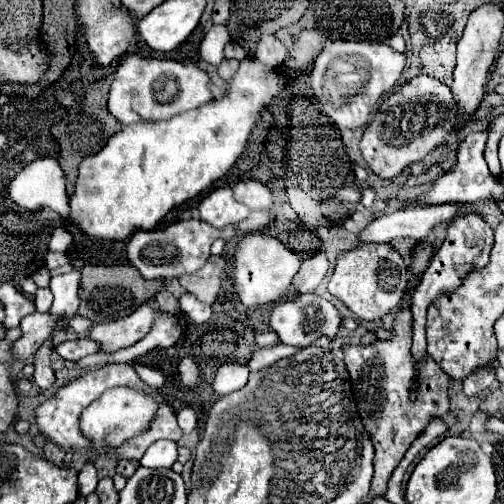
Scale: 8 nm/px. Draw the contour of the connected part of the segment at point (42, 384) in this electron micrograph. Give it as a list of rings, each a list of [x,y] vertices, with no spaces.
[[[47,340],[47,342],[39,348],[39,352],[37,352],[37,362],[35,362],[35,376],[33,376],[33,380],[35,380],[35,384],[39,386],[41,392],[49,390],[49,388],[53,386],[53,382],[55,382],[55,374],[53,374],[53,370],[49,368],[49,352],[51,352],[51,348],[53,348],[53,344],[51,344],[51,340]]]

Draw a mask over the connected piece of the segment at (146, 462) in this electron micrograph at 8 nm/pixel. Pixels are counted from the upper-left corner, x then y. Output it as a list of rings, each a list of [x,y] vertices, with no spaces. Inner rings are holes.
[[[159,440],[147,448],[143,458],[139,460],[145,468],[171,468],[177,460],[177,444],[171,440]]]

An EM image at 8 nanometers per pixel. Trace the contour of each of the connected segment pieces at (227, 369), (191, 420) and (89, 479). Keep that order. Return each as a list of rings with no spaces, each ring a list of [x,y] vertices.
[[[223,364],[219,366],[215,380],[213,380],[213,390],[219,396],[231,394],[239,388],[243,388],[247,384],[247,376],[249,376],[249,368],[243,364]]]
[[[183,408],[181,412],[179,412],[179,418],[177,418],[177,422],[179,422],[179,428],[185,432],[185,434],[189,434],[193,428],[195,428],[195,424],[197,424],[197,418],[195,418],[195,410],[193,408]]]
[[[87,460],[87,464],[83,466],[81,474],[79,474],[79,494],[81,496],[87,496],[91,492],[95,492],[95,486],[97,486],[97,468],[93,464],[93,460]]]

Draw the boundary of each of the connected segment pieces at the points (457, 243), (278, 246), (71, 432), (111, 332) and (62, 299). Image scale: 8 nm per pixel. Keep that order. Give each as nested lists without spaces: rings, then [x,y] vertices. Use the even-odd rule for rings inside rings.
[[[469,212],[465,216],[459,216],[459,218],[455,218],[449,224],[445,242],[441,244],[439,252],[431,258],[431,264],[425,270],[423,278],[421,278],[421,284],[413,292],[413,306],[411,306],[413,308],[413,318],[415,318],[413,320],[413,356],[417,360],[421,360],[425,356],[425,348],[427,348],[427,340],[425,340],[425,312],[427,312],[431,300],[435,300],[435,296],[439,296],[443,292],[453,292],[459,286],[459,280],[463,280],[463,276],[467,272],[487,264],[491,248],[493,248],[493,230],[481,218],[479,212]]]
[[[253,232],[237,242],[237,248],[233,252],[233,266],[235,266],[233,278],[239,290],[237,292],[239,300],[245,306],[261,306],[277,302],[285,294],[285,290],[291,286],[291,280],[301,266],[301,260],[297,258],[297,254],[285,248],[279,238],[263,232]]]
[[[109,364],[109,366],[101,368],[101,370],[89,372],[89,374],[81,376],[81,378],[69,382],[67,386],[55,390],[55,394],[35,410],[35,414],[37,414],[37,424],[39,424],[41,434],[45,434],[49,440],[53,440],[53,442],[59,444],[59,446],[65,446],[65,448],[71,446],[71,448],[77,448],[77,450],[81,450],[81,452],[89,452],[89,450],[91,450],[91,444],[89,444],[89,440],[83,438],[83,434],[81,434],[81,430],[79,430],[79,414],[81,414],[93,400],[97,400],[105,390],[115,388],[115,386],[139,388],[139,390],[145,390],[147,394],[155,396],[155,398],[161,398],[161,396],[157,394],[157,390],[145,386],[145,382],[137,376],[137,372],[135,372],[135,368],[133,368],[131,364]]]
[[[143,304],[127,318],[93,326],[89,338],[99,342],[101,352],[105,352],[105,354],[129,348],[131,344],[139,342],[143,336],[149,334],[151,324],[157,318],[157,314],[159,314],[159,310],[155,306]]]
[[[73,270],[73,272],[67,272],[67,274],[51,278],[49,288],[51,288],[53,296],[55,296],[55,302],[51,306],[51,314],[59,316],[55,330],[65,330],[69,326],[71,316],[79,308],[79,294],[77,294],[79,280],[81,280],[79,270]]]

